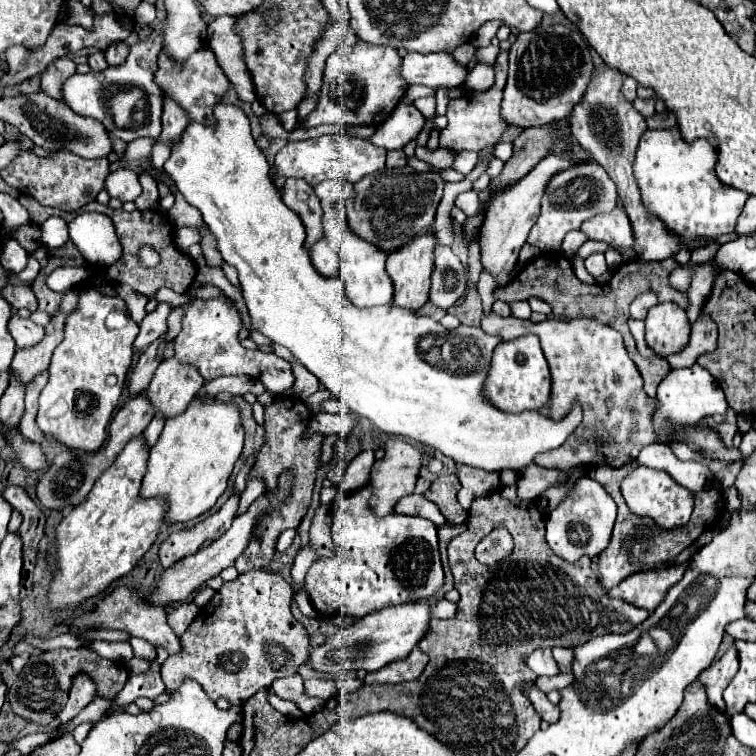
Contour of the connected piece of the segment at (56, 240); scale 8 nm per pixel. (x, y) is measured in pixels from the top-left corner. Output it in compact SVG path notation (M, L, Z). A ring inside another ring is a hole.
M51 216L45 222L41 222L39 230L41 230L43 244L47 244L51 248L59 248L69 240L67 222L63 218L59 218L59 216Z

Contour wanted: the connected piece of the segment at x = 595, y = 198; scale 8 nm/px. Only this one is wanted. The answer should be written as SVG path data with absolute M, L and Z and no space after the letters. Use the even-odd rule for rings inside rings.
M589 160L587 164L571 166L551 178L541 202L541 214L535 226L531 228L527 242L537 246L541 252L561 250L561 242L567 232L579 230L579 226L591 216L611 212L613 208L617 208L617 200L619 196L617 196L615 182L607 176L601 164L595 164L593 160Z

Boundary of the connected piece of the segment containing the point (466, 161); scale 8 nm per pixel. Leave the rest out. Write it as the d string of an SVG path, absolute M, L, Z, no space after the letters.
M459 152L459 154L455 156L453 168L459 170L459 172L463 172L463 174L467 176L467 174L473 170L473 166L477 164L477 160L479 160L479 156L477 156L475 152Z

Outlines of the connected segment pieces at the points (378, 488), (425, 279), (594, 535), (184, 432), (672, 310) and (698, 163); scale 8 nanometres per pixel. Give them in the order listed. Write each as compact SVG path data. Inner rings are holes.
M389 438L385 442L385 456L381 460L377 460L371 468L371 486L375 488L375 494L369 502L371 510L377 514L377 516L387 516L393 512L395 504L399 498L407 496L407 494L413 494L413 488L415 488L415 482L419 478L419 470L423 466L423 456L417 448L413 448L411 444L403 442L403 440L397 440L397 438Z
M433 228L411 240L411 244L403 246L401 250L389 254L387 258L387 274L393 280L393 302L391 306L399 306L399 308L407 308L407 310L419 310L427 300L429 300L429 276L433 270L433 246L437 244L435 236L433 236Z
M581 476L575 480L575 486L567 492L565 500L549 514L547 544L557 556L571 562L579 560L579 556L597 556L609 544L615 516L617 506L613 498L605 492L605 488L589 476Z
M197 396L183 414L165 422L157 444L151 448L141 496L165 496L169 500L169 522L185 522L207 512L225 492L245 442L239 410L235 402L217 400L215 396Z
M659 302L655 304L645 318L647 344L659 354L669 356L679 352L689 340L689 320L683 308L675 302Z
M677 126L647 130L639 142L633 165L645 207L681 237L715 238L733 234L747 194L721 184L713 172L715 162L717 154L707 140L687 144Z

